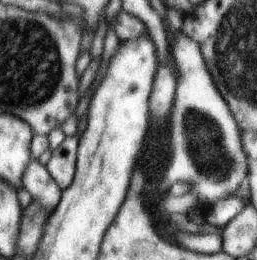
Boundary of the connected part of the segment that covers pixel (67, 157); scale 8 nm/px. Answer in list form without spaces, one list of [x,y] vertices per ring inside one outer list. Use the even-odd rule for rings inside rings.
[[[86,114],[82,115],[78,121],[78,134],[74,138],[66,138],[57,148],[53,149],[50,158],[45,164],[55,181],[60,182],[60,186],[66,190],[72,184],[74,178],[74,166],[76,166],[76,150],[78,150],[78,139],[86,127]]]

